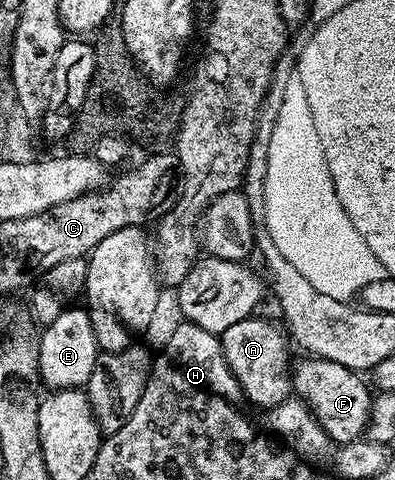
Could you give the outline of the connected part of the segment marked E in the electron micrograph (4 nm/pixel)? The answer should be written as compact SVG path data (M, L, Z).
M67 306L50 324L41 329L38 341L38 374L47 389L81 389L96 366L100 349L85 307Z

